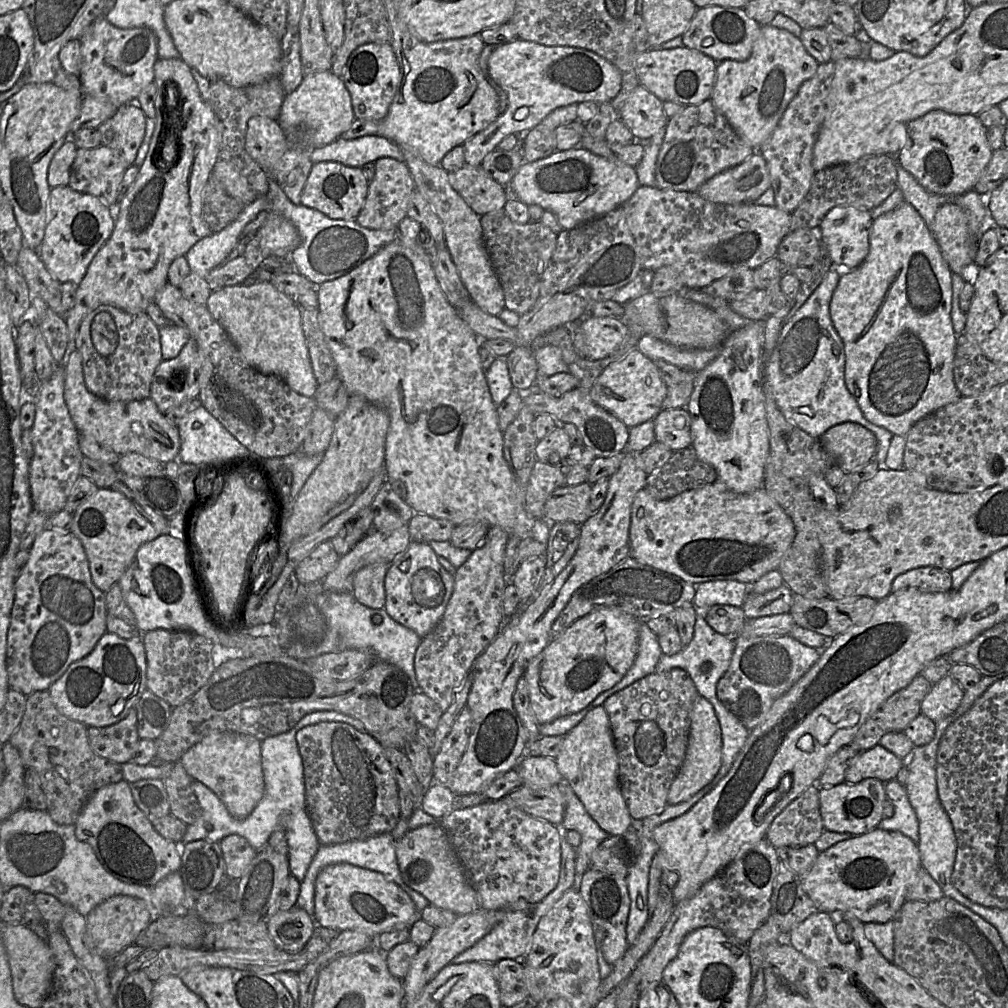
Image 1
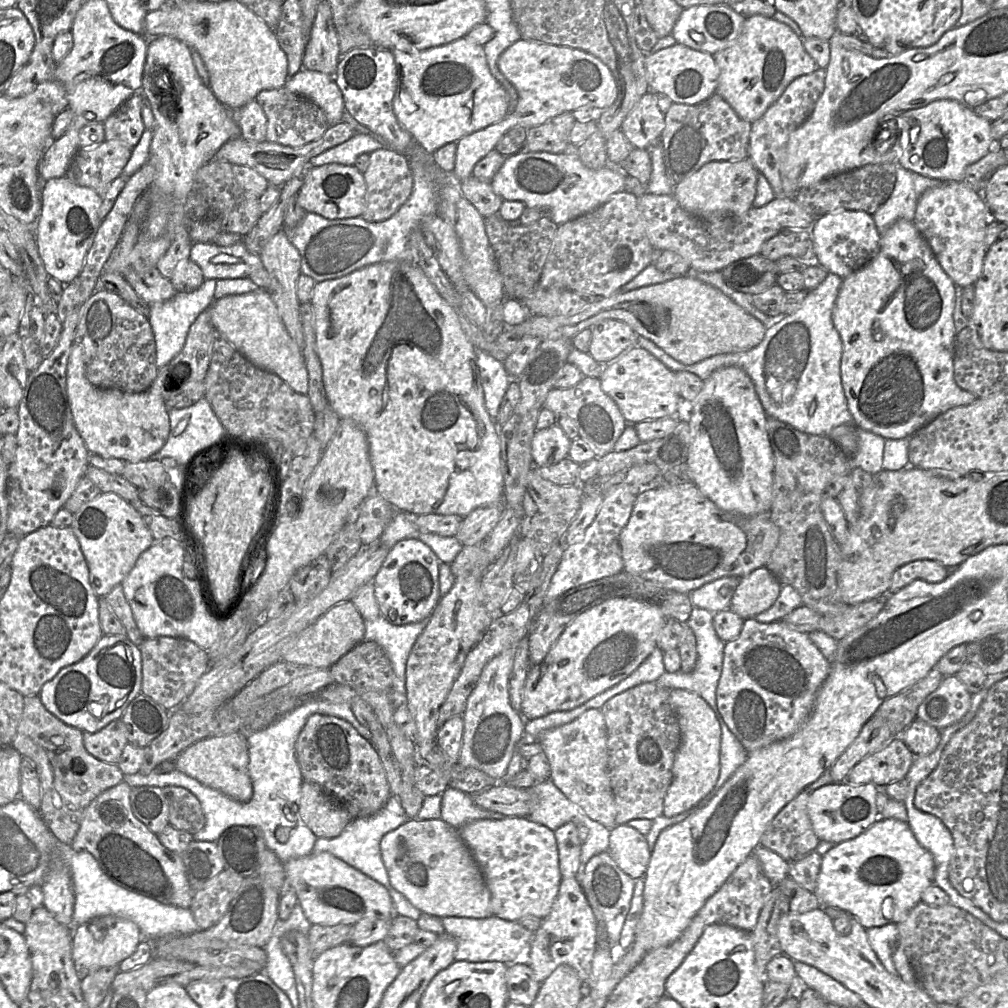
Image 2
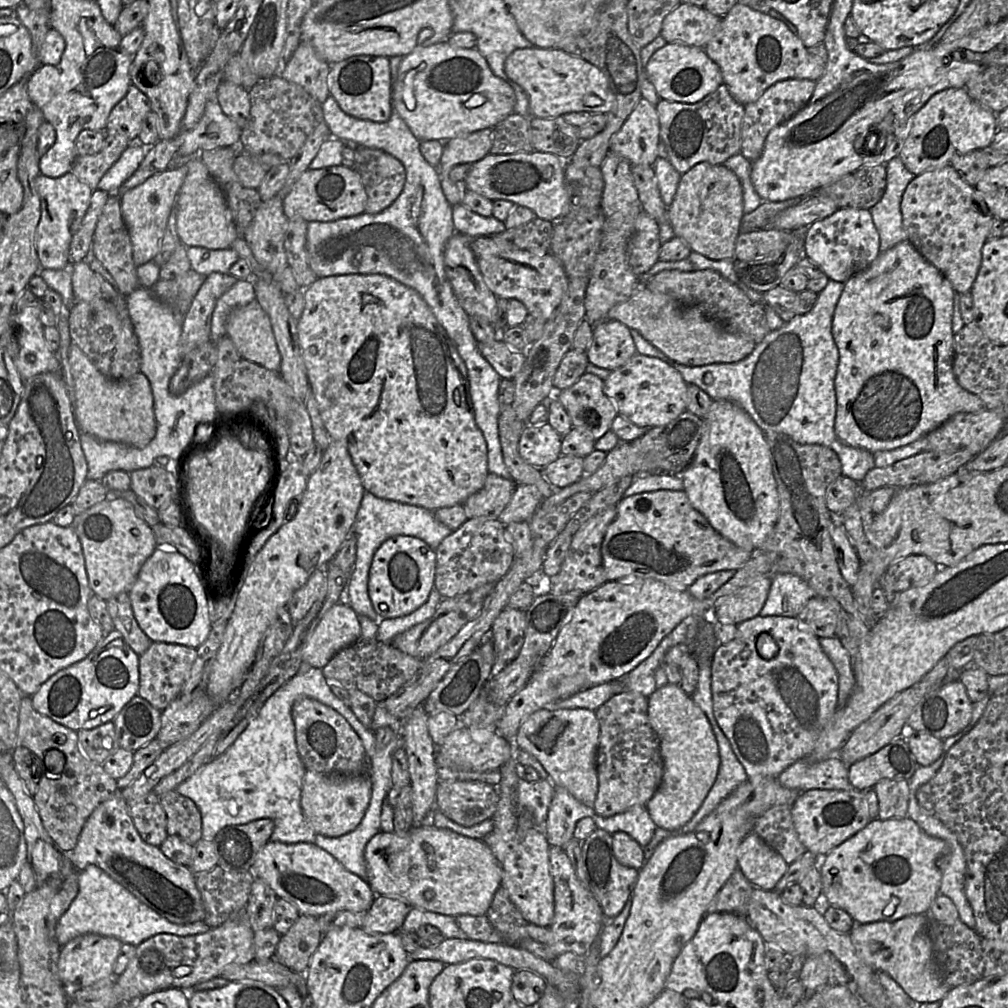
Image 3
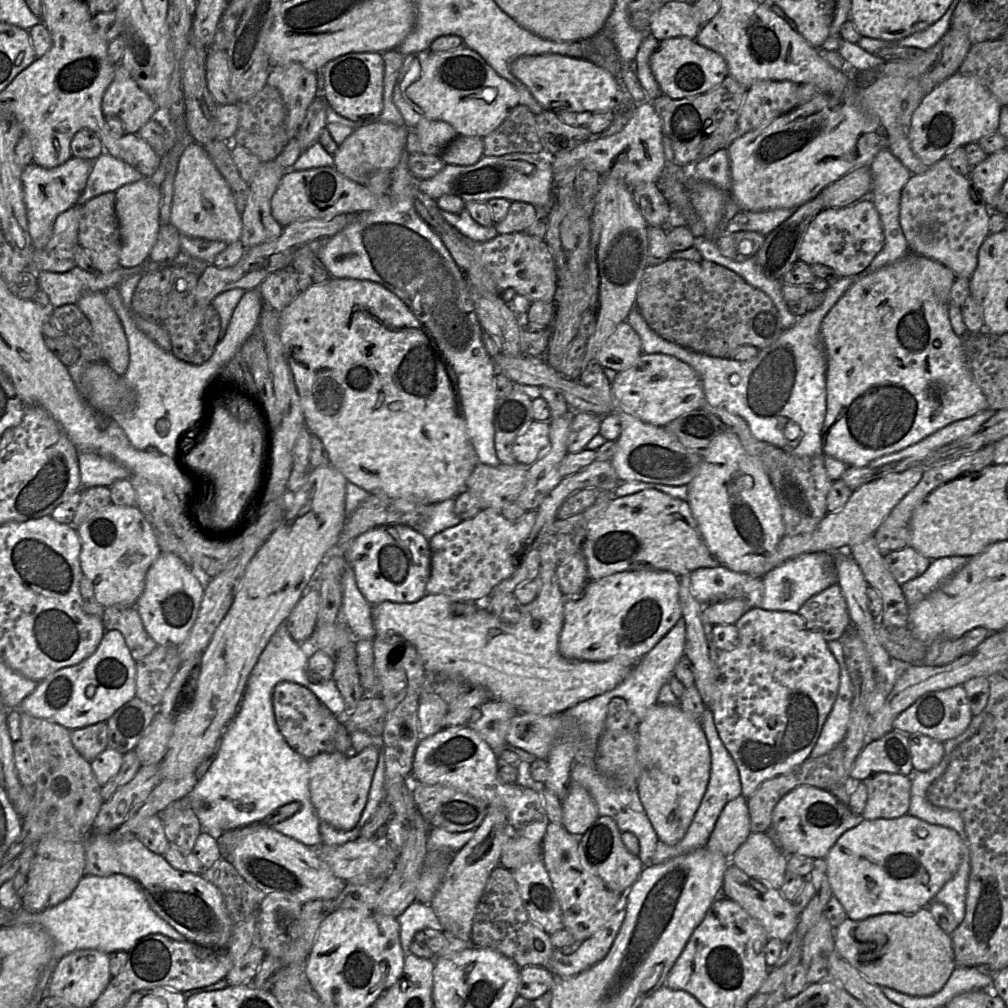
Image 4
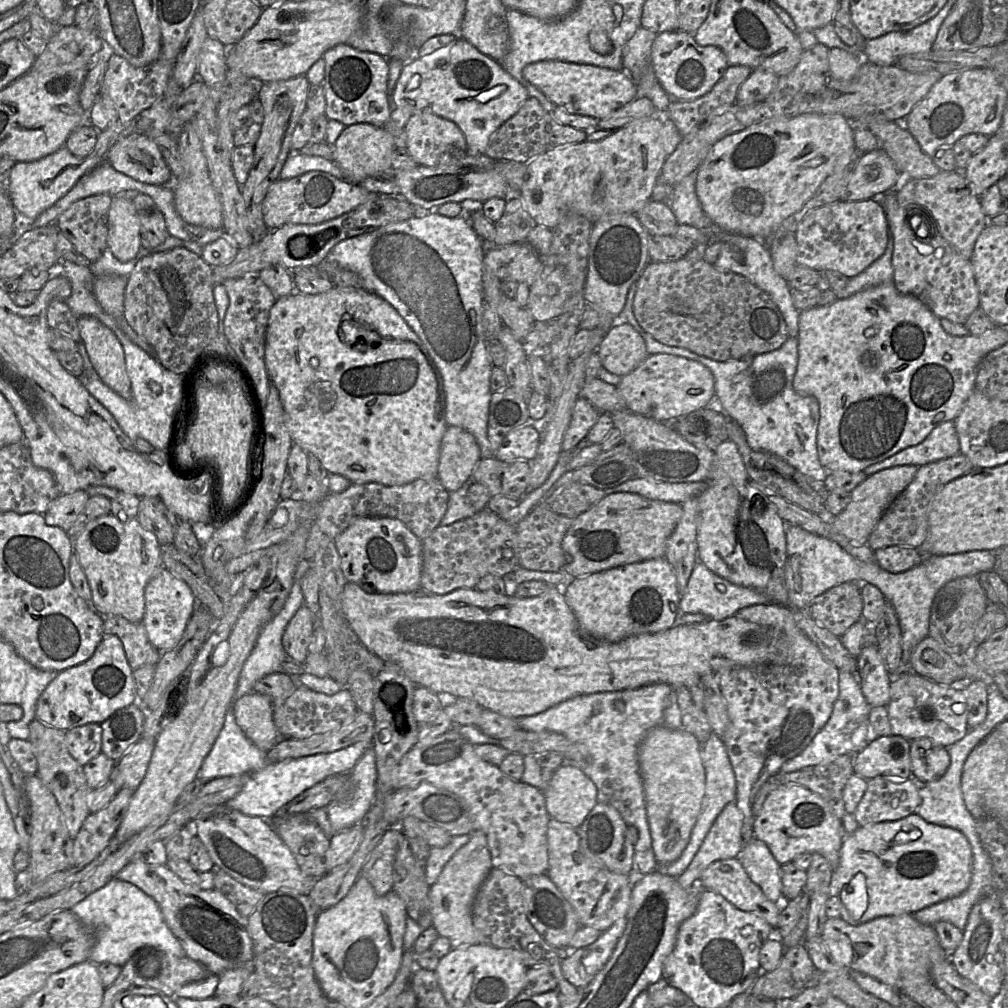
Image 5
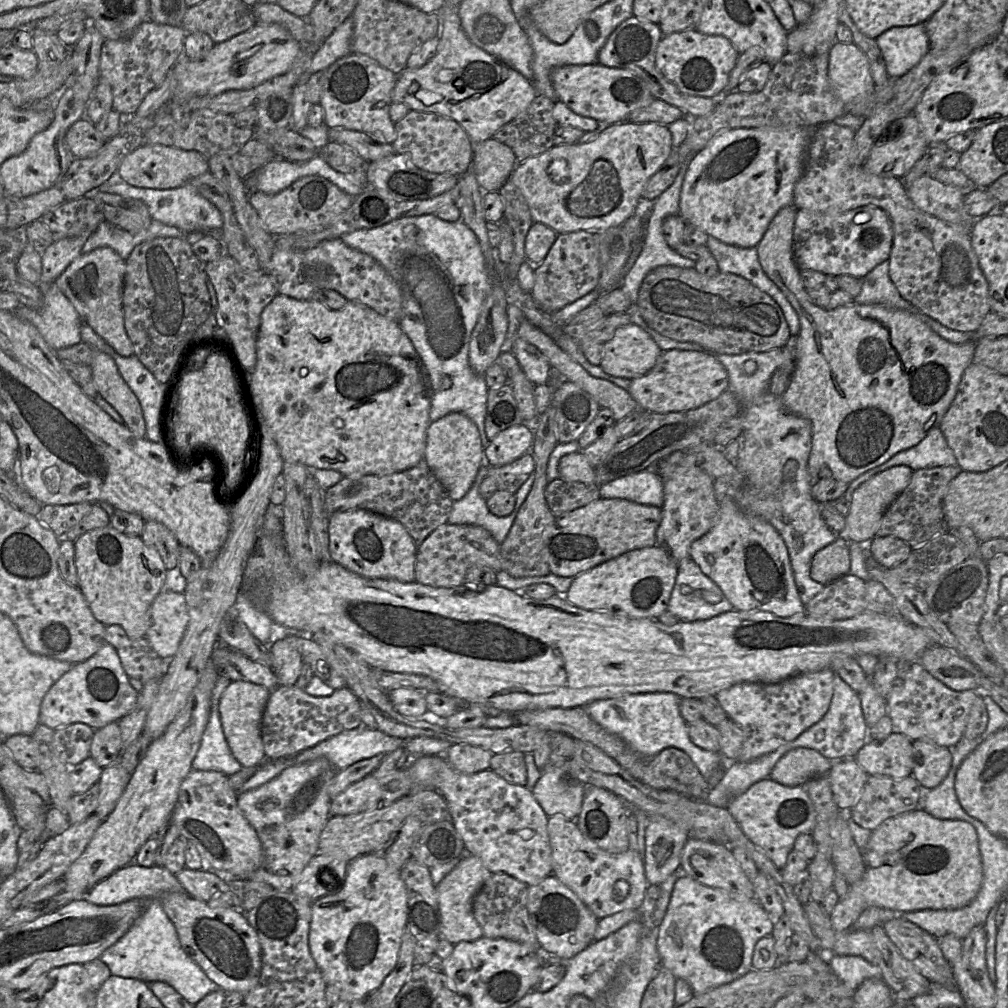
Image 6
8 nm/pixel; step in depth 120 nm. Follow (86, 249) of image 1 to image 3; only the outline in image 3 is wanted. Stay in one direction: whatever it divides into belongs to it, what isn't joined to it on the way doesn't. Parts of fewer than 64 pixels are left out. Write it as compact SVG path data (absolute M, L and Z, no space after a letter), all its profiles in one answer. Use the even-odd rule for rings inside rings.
M72 171L60 177L48 177L40 173L36 177L36 188L41 203L41 217L36 232L36 248L40 266L43 269L70 269L70 243L89 208L93 191Z

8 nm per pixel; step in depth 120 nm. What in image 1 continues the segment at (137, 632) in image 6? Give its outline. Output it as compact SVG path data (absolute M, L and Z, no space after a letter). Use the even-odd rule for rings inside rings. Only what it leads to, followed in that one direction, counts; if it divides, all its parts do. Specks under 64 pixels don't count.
M99 488L73 513L71 532L85 550L92 582L107 592L131 565L138 549L161 535L122 493L111 488Z

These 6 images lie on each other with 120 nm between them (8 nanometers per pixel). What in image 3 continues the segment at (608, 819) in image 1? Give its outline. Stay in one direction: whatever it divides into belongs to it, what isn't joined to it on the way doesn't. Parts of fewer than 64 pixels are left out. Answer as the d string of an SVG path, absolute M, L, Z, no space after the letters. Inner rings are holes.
M542 708L521 723L516 735L516 744L544 766L556 788L566 789L579 802L594 809L598 792L596 758L599 737L600 727L595 711L586 708Z

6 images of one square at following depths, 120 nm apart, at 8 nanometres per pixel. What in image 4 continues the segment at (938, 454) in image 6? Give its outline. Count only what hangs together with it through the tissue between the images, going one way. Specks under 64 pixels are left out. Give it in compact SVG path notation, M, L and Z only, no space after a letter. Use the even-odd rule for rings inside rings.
M984 410L974 416L954 421L911 446L871 461L867 466L877 468L905 458L925 457L944 445L972 435L980 429L994 412L996 411Z

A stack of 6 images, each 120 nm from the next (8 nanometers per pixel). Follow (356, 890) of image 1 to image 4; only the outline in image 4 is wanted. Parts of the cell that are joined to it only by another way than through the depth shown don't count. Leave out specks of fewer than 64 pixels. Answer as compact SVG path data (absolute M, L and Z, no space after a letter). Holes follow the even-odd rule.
M263 822L226 831L217 840L225 859L265 895L279 893L302 904L315 899L335 900L347 884L333 874L314 847L285 836Z

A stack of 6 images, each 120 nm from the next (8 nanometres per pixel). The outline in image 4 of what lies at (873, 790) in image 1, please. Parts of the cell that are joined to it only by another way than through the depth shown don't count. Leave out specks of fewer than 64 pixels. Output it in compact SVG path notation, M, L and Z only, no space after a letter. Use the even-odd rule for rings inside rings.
M798 786L785 794L776 804L768 835L788 856L824 859L840 836L862 820L860 815L855 814L830 791L814 786Z

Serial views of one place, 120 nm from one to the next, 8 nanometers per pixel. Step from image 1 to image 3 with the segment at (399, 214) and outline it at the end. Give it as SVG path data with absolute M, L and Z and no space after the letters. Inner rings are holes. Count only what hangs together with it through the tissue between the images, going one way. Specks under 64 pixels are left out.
M358 147L353 168L359 174L366 193L365 213L382 212L403 190L406 180L404 166L380 149Z

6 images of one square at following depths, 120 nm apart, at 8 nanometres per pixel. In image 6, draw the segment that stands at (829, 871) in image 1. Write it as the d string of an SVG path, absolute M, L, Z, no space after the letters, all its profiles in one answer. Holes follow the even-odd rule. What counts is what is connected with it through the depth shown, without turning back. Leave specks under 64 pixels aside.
M921 808L889 818L871 831L866 846L860 850L864 863L862 877L839 899L830 920L836 931L851 928L861 913L869 907L896 911L958 909L968 905L978 894L983 867L975 828L963 820L938 819Z

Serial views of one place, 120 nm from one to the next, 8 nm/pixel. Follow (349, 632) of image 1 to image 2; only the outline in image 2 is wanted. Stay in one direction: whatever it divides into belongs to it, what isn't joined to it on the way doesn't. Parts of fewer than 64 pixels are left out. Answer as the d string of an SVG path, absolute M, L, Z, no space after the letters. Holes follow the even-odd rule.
M379 615L372 620L364 620L365 623L365 641L372 641L377 643L385 651L389 658L394 677L391 692L398 692L399 697L394 701L394 709L396 710L399 705L406 704L406 663L411 649L417 640L418 636L422 633L423 629L427 626L429 619L424 619L420 622L395 625L389 622L386 618Z

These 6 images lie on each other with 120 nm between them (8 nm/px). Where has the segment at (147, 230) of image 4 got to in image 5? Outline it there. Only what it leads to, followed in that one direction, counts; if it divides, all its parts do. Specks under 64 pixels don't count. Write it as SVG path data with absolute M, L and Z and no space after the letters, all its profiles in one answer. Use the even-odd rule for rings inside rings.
M117 195L108 212L108 248L121 262L134 259L142 247L140 221L132 202Z

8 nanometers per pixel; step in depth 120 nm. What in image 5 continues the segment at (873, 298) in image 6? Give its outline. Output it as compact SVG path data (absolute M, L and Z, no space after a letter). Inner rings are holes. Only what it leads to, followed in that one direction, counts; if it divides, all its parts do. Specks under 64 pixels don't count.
M889 232L885 252L871 265L858 275L849 278L846 286L836 292L838 299L847 298L866 288L878 286L893 281L892 254L894 249L893 237Z

